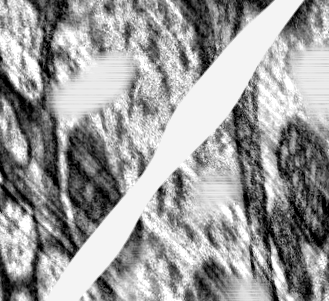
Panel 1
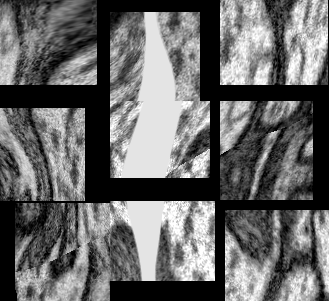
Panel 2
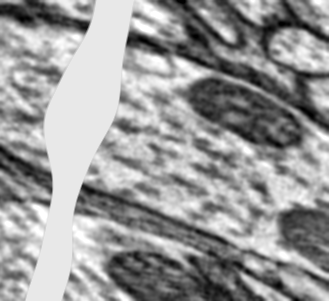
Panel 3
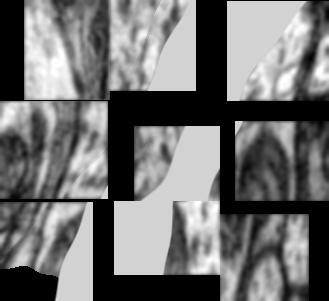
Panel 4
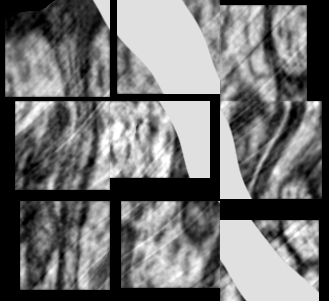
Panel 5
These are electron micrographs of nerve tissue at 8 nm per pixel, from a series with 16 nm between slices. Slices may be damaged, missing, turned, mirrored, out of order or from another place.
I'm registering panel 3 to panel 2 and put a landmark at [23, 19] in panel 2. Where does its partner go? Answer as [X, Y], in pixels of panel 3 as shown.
[4, 194]

